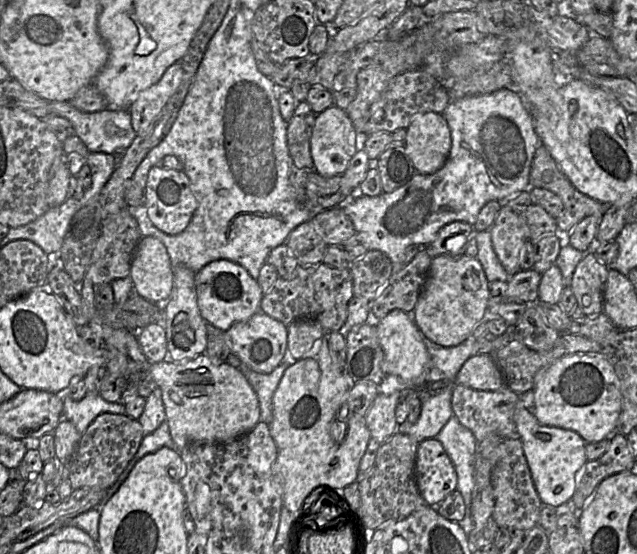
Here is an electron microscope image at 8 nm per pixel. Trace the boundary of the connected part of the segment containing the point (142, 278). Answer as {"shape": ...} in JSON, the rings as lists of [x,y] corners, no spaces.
{"shape":[[[142,237],[131,261],[130,278],[136,294],[156,304],[161,311],[164,311],[164,303],[170,298],[173,291],[174,279],[170,257],[160,240],[154,237]]]}

